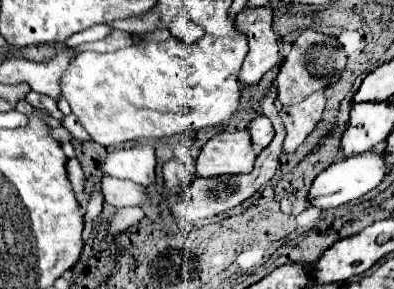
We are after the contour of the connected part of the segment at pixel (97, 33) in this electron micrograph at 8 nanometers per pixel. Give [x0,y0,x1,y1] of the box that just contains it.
[65,24,112,47]

